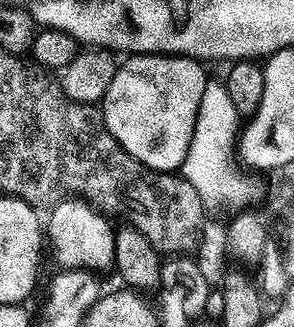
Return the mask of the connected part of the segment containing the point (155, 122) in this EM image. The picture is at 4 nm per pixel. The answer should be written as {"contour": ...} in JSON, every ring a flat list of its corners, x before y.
{"contour":[[133,54,125,57,116,67,114,80,110,80,110,88,106,88,106,96,102,103,104,123,118,140,118,144,134,160,138,160,151,170,176,172,186,160,186,152,190,148,190,140,194,136,194,124,198,116,198,108,202,104,202,92,206,92,206,84,210,80,205,63,195,58,181,58,166,54]]}

